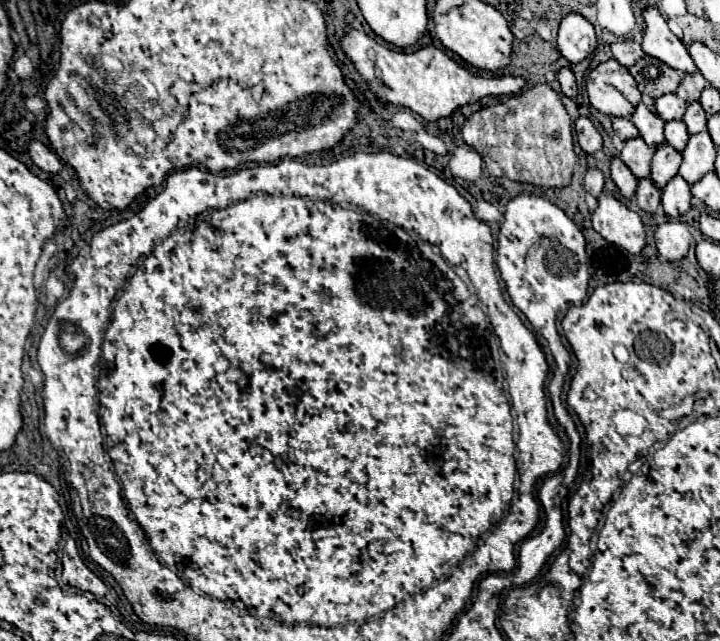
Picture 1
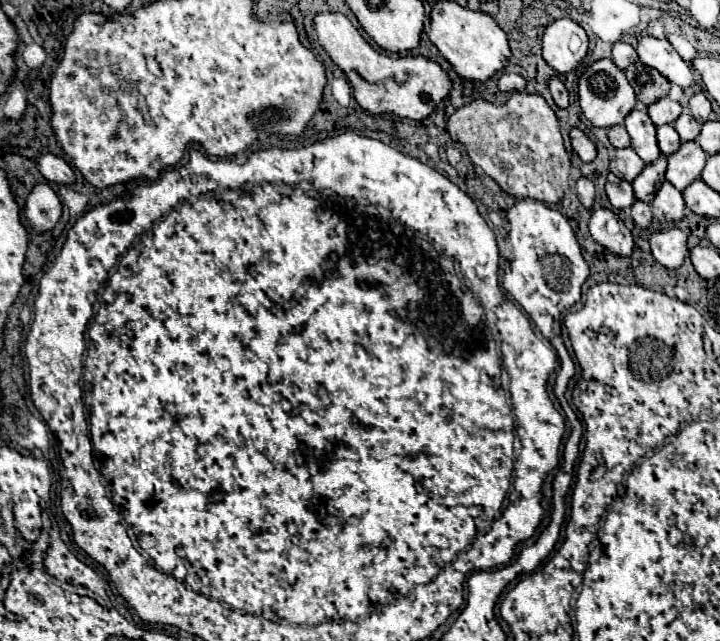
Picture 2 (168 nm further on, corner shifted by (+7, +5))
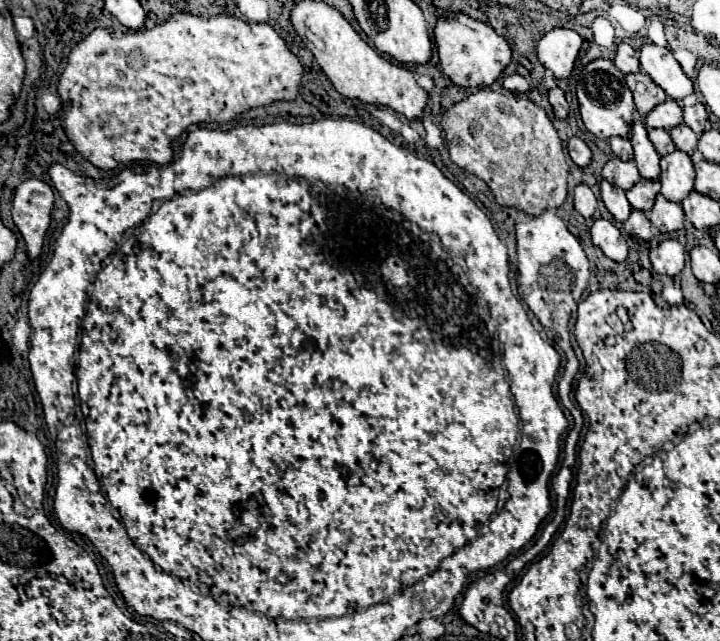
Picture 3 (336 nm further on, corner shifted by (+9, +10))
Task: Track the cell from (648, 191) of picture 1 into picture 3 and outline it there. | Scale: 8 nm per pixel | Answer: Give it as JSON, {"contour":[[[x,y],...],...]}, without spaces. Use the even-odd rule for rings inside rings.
{"contour":[[[634,209],[628,217],[628,221],[624,221],[624,231],[632,239],[640,239],[640,241],[650,241],[652,239],[652,225],[650,225],[648,217],[638,209]]]}

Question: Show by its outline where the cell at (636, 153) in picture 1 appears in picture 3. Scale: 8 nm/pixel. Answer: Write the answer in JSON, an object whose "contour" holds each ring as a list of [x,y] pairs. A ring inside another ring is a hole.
{"contour":[[[612,157],[612,159],[604,165],[602,177],[604,177],[608,183],[612,183],[612,185],[624,189],[624,191],[632,189],[632,185],[636,185],[636,181],[642,179],[634,161],[622,161],[622,159],[618,159],[618,157]]]}

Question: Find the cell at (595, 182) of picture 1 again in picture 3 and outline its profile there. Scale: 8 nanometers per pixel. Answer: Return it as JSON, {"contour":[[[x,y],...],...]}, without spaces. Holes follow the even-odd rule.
{"contour":[[[580,183],[576,189],[574,189],[574,209],[588,221],[592,219],[594,215],[594,209],[596,209],[596,197],[594,193],[590,191],[588,185]]]}

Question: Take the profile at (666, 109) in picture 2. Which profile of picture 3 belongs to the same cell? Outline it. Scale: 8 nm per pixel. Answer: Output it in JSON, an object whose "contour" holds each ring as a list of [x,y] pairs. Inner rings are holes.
{"contour":[[[670,99],[652,109],[652,113],[648,113],[646,117],[646,127],[658,127],[664,131],[670,131],[680,123],[682,123],[682,109],[678,103]]]}

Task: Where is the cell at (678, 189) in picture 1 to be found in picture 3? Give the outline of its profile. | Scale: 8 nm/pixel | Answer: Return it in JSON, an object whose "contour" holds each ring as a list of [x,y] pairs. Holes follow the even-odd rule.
{"contour":[[[662,195],[656,197],[654,209],[648,213],[650,223],[660,231],[660,233],[672,233],[684,227],[684,211],[678,203],[672,203],[664,199]]]}

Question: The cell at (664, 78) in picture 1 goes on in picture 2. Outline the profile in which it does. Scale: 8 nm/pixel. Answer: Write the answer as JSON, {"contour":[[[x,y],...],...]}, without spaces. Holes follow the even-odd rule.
{"contour":[[[636,62],[634,66],[628,66],[626,68],[626,78],[636,92],[636,98],[646,106],[656,102],[658,98],[666,96],[670,86],[672,86],[668,78],[658,74],[658,70],[650,68],[642,62]]]}

